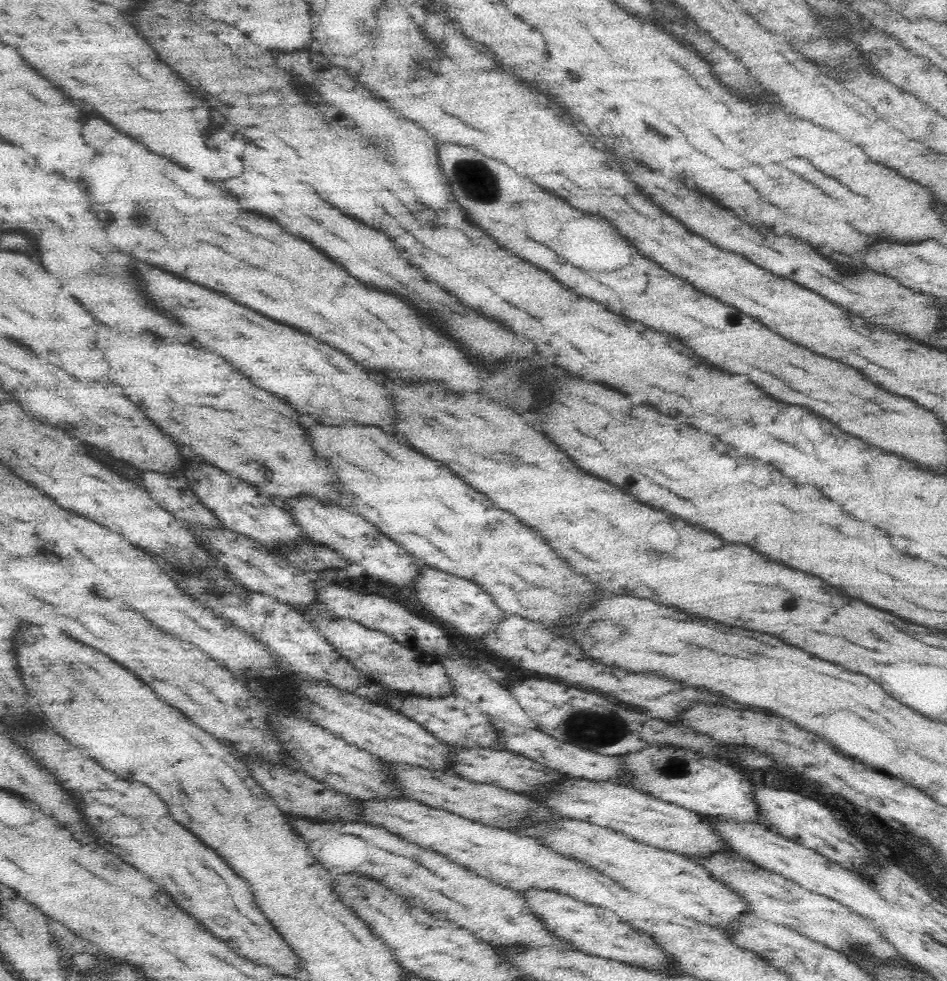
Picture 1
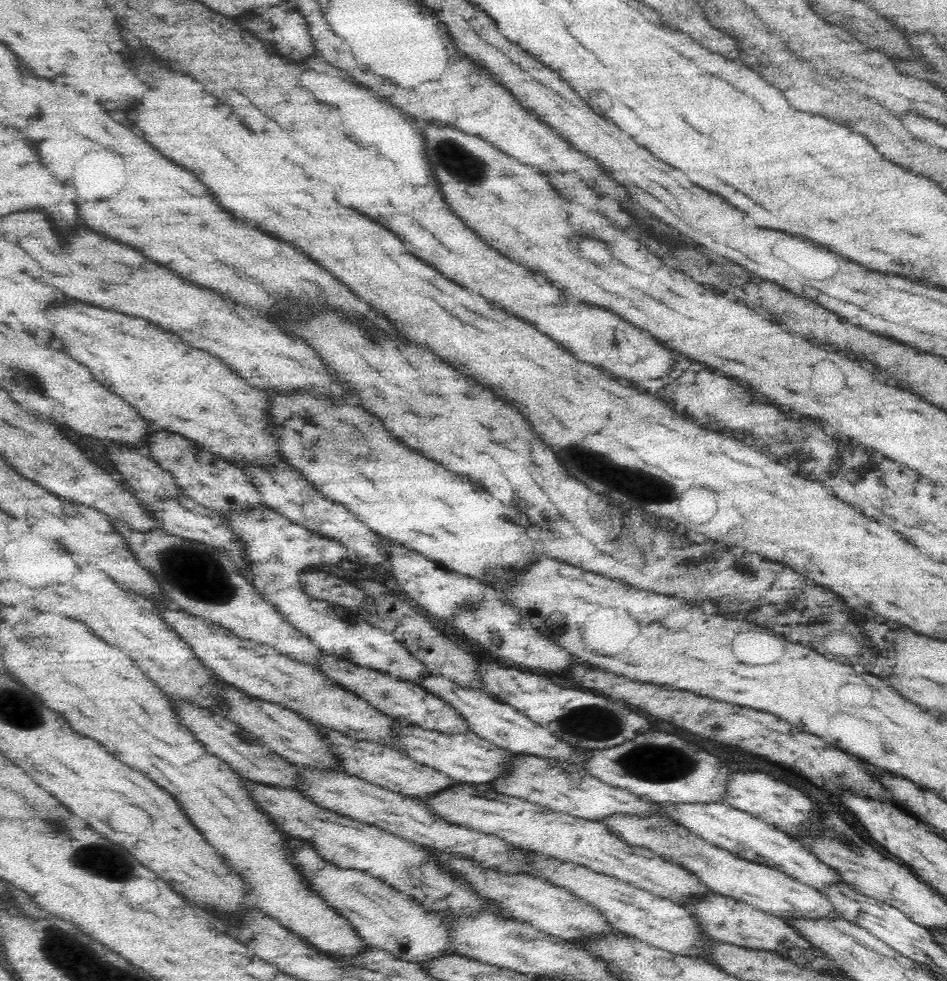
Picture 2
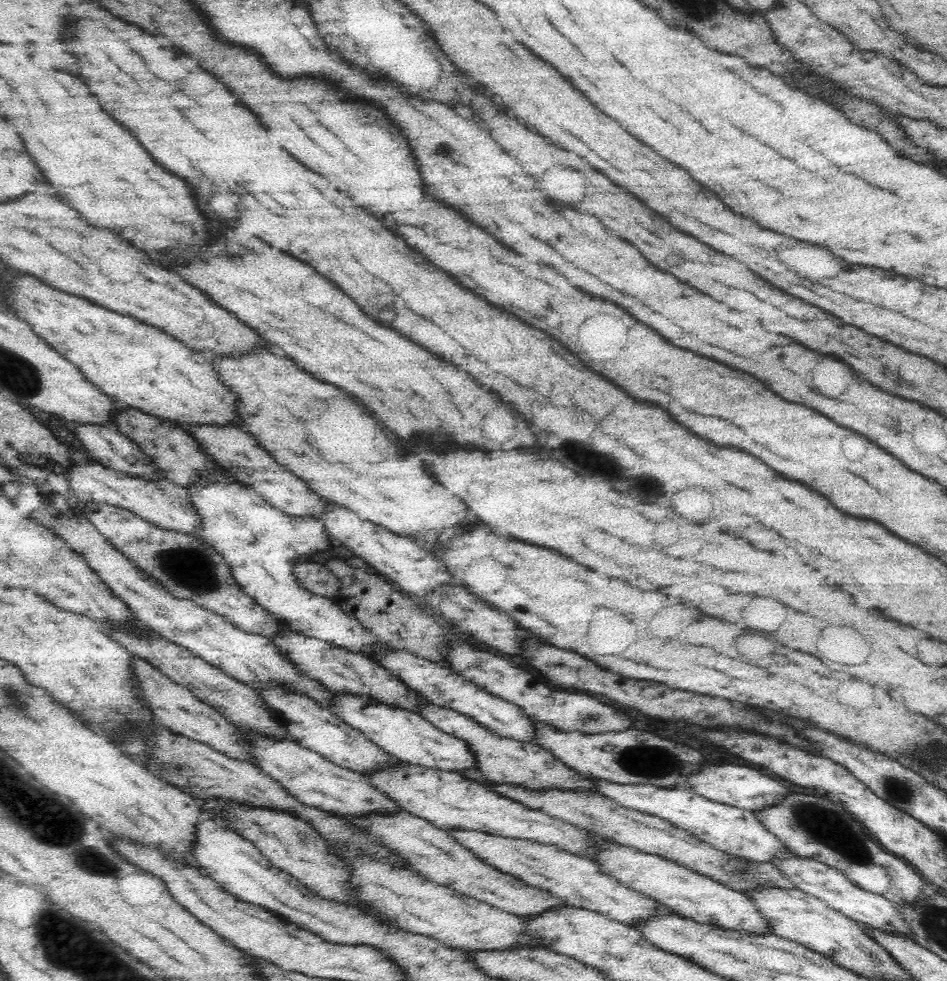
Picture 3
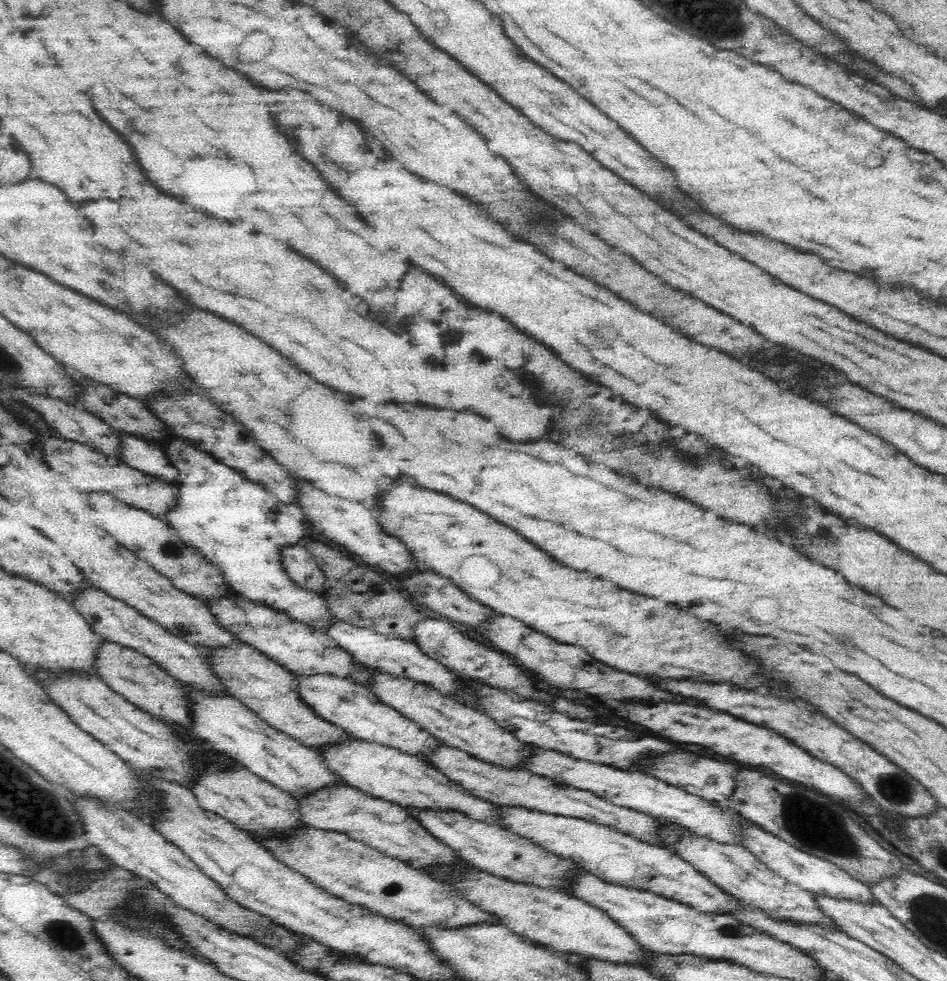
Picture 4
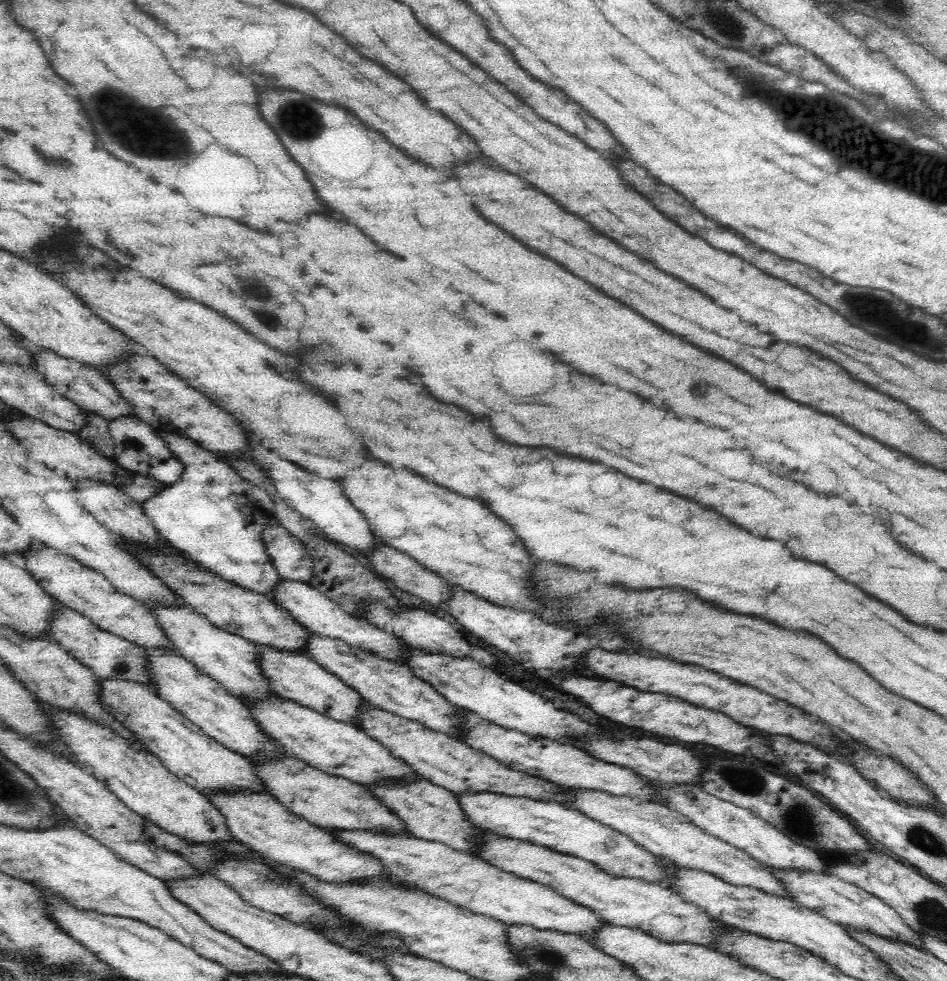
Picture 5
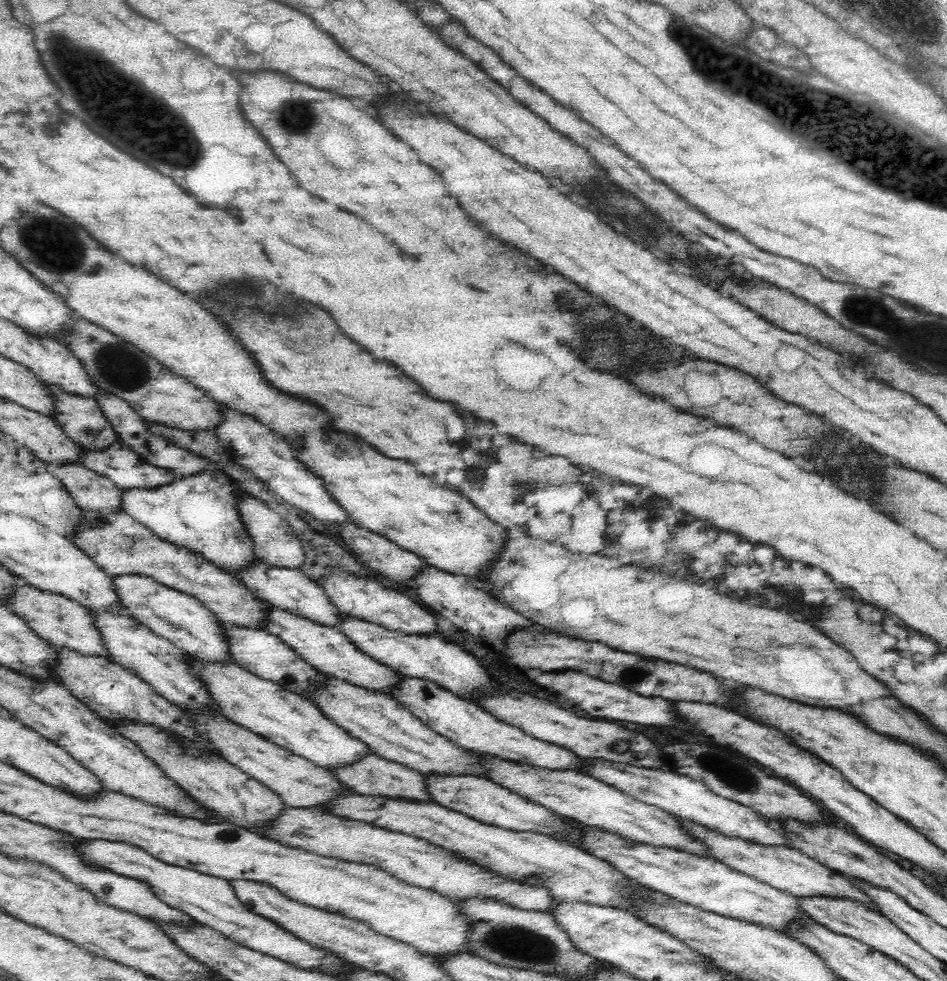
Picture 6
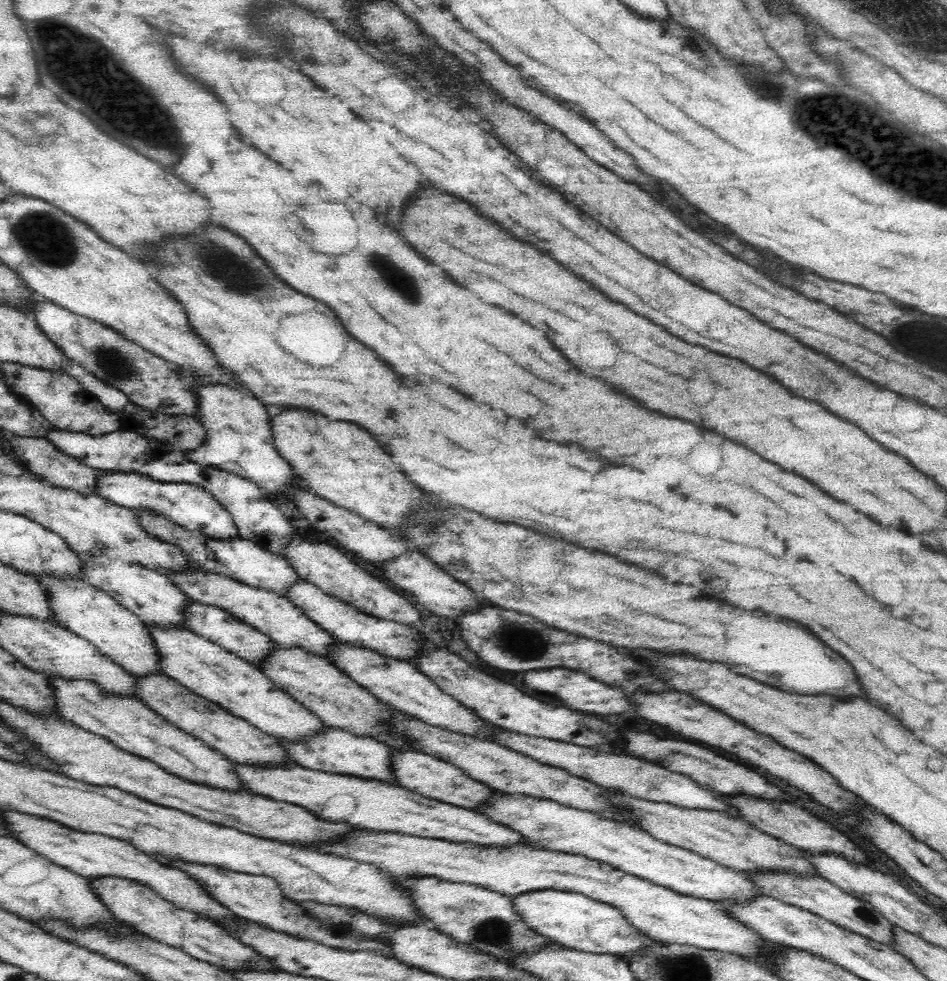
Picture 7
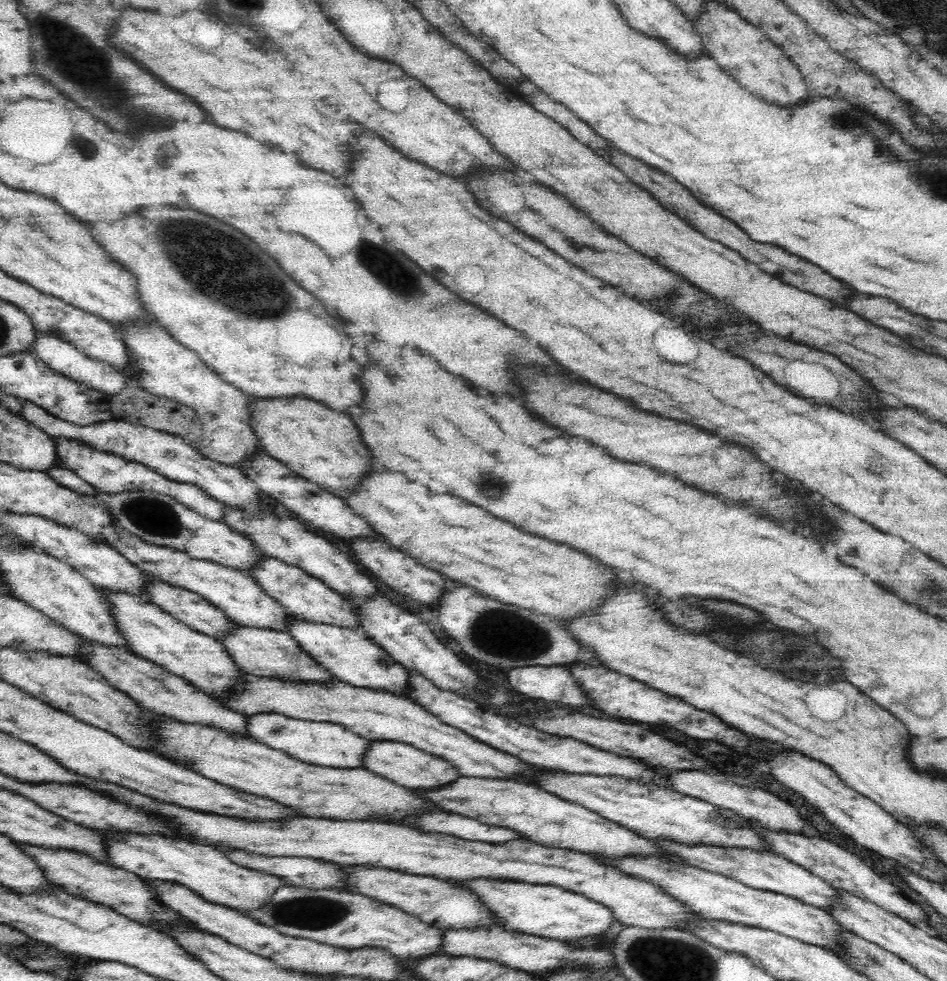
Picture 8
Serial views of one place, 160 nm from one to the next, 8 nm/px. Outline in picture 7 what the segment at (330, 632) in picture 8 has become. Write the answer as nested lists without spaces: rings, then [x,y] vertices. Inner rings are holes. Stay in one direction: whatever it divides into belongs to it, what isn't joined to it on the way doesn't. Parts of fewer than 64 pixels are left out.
[[[342,641],[337,642],[329,660],[356,684],[366,688],[382,702],[388,703],[394,711],[406,713],[428,726],[448,729],[450,732],[476,737],[482,741],[498,743],[495,738],[501,733],[501,727],[482,720],[470,707],[442,692],[440,687],[429,676],[420,672],[414,664],[384,657],[374,651],[348,645]]]

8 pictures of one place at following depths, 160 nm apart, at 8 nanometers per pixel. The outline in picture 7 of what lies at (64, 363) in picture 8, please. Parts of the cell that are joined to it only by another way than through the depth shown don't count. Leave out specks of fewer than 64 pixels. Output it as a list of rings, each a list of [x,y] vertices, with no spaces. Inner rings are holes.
[[[68,359],[68,364],[65,365],[65,372],[75,378],[84,390],[94,394],[98,402],[104,405],[105,410],[118,415],[130,403],[129,398],[124,393],[114,387],[105,385],[102,381],[86,372],[84,367],[70,359]]]

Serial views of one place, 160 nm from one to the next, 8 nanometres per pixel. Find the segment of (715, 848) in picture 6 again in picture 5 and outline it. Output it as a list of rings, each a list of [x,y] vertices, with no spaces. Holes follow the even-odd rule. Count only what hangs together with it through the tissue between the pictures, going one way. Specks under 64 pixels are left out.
[[[772,869],[774,876],[785,884],[788,892],[795,896],[795,900],[824,916],[834,924],[840,925],[844,930],[854,929],[860,933],[872,933],[890,941],[900,941],[912,945],[920,951],[928,951],[920,940],[916,931],[912,930],[902,918],[884,901],[864,891],[864,889],[847,882],[834,875],[814,875],[812,873],[798,873],[798,871],[782,871]]]

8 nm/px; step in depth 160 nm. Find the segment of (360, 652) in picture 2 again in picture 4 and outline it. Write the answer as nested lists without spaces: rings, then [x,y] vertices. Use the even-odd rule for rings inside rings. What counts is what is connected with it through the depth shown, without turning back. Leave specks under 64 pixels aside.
[[[172,436],[165,444],[165,454],[179,472],[179,499],[177,505],[164,518],[188,546],[201,551],[210,562],[216,564],[220,573],[231,589],[244,599],[255,604],[270,607],[286,613],[288,617],[298,620],[314,629],[327,632],[334,619],[333,612],[317,591],[300,588],[284,571],[281,550],[284,547],[298,545],[302,539],[310,537],[312,524],[307,521],[303,510],[297,503],[284,504],[272,493],[266,492],[263,486],[257,485],[190,443]]]

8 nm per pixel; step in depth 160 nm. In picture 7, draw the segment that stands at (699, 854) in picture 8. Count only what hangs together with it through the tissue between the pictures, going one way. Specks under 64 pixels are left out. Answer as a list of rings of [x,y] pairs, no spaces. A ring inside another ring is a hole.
[[[743,873],[756,885],[756,888],[766,896],[782,901],[784,904],[802,908],[823,920],[840,925],[840,928],[848,929],[860,936],[868,937],[884,946],[892,947],[893,928],[880,912],[873,908],[873,904],[860,900],[855,896],[844,892],[833,882],[822,878],[820,875],[798,877],[794,873]]]

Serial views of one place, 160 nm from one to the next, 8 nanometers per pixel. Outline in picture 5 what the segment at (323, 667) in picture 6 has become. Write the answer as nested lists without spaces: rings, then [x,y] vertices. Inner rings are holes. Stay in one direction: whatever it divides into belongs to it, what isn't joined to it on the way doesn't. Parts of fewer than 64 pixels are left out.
[[[314,634],[307,640],[305,652],[328,672],[355,688],[362,698],[374,707],[406,720],[416,721],[434,732],[461,740],[466,710],[448,702],[431,684],[414,676],[408,665],[384,661],[380,657],[352,649],[340,639]]]

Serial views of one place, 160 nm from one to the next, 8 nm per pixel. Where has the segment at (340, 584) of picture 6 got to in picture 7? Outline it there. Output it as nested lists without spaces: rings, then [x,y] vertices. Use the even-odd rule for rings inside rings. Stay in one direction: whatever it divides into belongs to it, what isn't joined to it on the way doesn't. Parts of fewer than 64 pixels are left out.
[[[296,536],[285,546],[285,559],[299,574],[299,578],[318,587],[324,593],[356,610],[384,620],[394,621],[409,627],[420,626],[421,615],[418,609],[394,589],[390,589],[376,577],[370,576],[356,562],[348,560],[329,543],[316,543]]]

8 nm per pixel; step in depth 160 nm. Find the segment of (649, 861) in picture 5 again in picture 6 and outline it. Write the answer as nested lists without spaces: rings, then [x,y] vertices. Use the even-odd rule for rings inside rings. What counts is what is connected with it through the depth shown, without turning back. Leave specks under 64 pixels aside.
[[[425,776],[428,793],[439,806],[460,812],[480,823],[508,829],[514,832],[532,832],[565,842],[573,848],[582,849],[584,844],[584,824],[566,819],[546,807],[536,804],[493,781],[475,778],[474,776]]]

